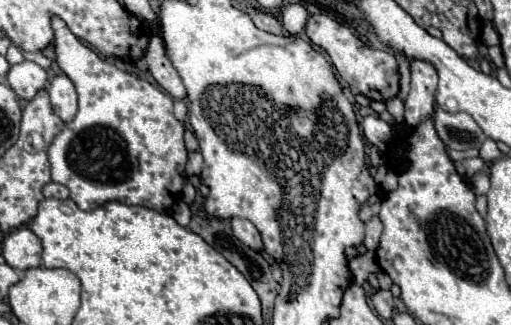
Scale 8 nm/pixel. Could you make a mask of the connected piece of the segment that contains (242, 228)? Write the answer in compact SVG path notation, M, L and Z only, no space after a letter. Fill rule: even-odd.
M234 217L234 219L230 219L230 223L232 223L232 233L234 233L244 245L248 245L250 249L256 249L256 251L262 249L260 233L258 233L258 229L256 229L248 219Z

